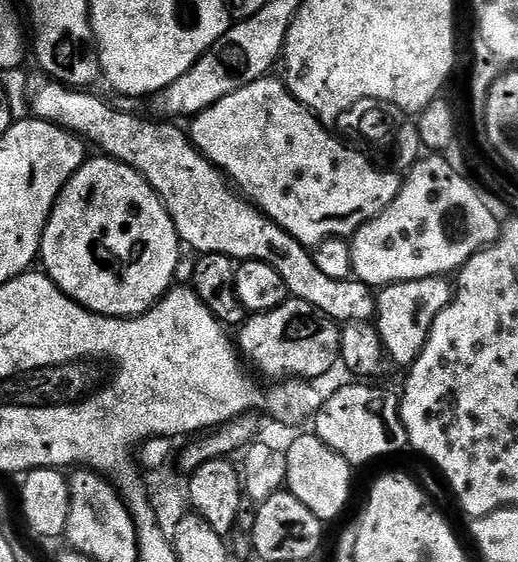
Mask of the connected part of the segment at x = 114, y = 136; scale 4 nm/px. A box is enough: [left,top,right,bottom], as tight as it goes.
[27,81,376,325]

